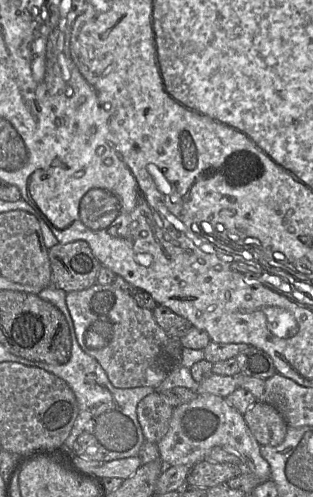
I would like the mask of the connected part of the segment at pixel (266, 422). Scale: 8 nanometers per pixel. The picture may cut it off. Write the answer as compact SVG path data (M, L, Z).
M256 401L243 417L261 446L277 446L284 441L289 426L272 405Z

